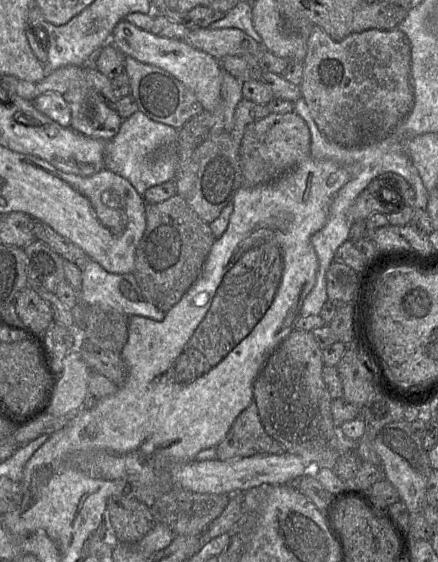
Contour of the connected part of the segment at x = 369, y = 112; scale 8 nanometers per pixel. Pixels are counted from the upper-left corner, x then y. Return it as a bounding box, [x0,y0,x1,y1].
[302,26,413,148]

